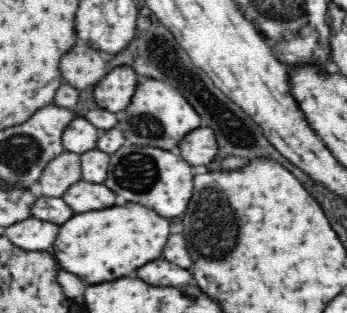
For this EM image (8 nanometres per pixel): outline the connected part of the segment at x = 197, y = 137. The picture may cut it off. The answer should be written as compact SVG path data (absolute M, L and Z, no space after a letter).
M196 129L179 145L178 152L190 166L209 165L219 155L219 141L211 129Z

